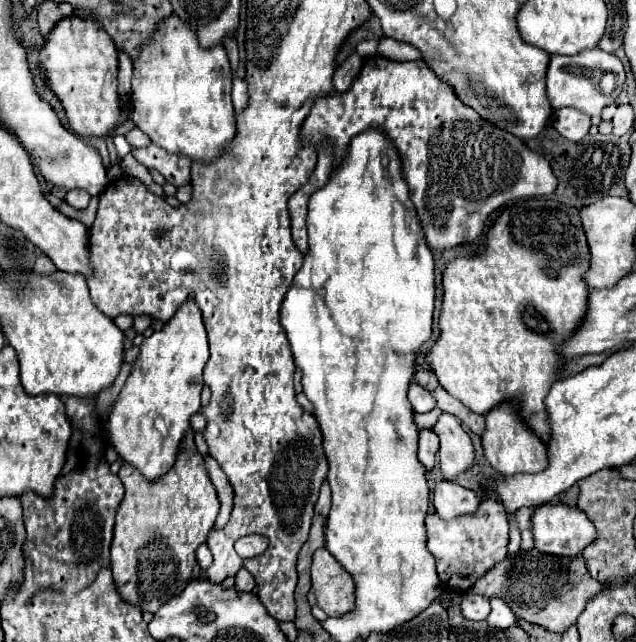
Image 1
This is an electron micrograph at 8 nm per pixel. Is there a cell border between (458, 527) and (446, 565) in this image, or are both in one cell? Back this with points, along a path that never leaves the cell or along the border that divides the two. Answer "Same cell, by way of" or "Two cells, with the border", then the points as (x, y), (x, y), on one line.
Same cell, by way of (447, 549)

